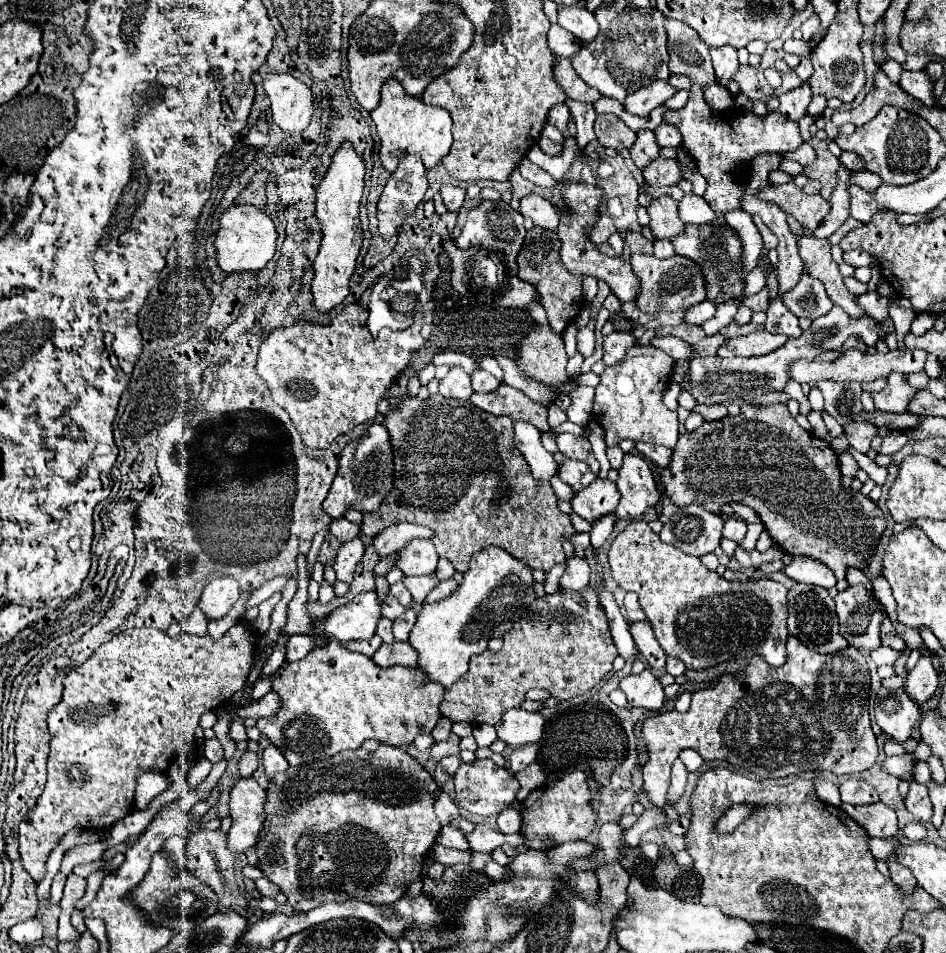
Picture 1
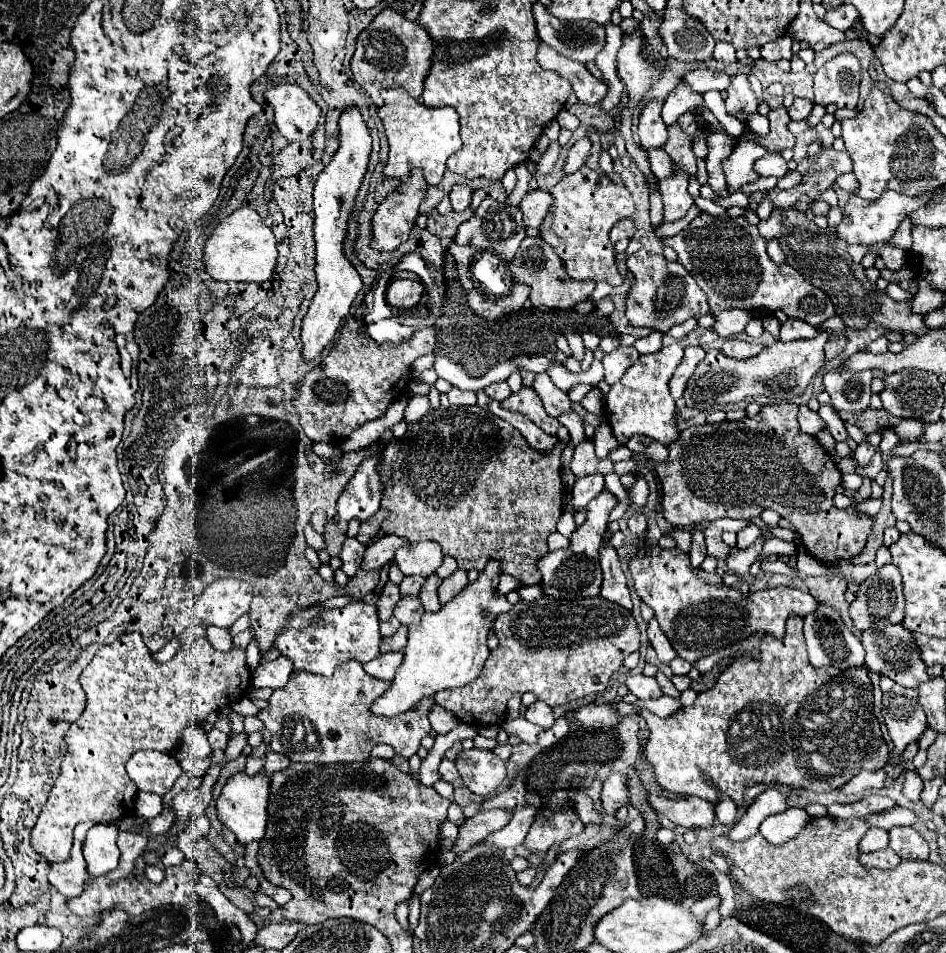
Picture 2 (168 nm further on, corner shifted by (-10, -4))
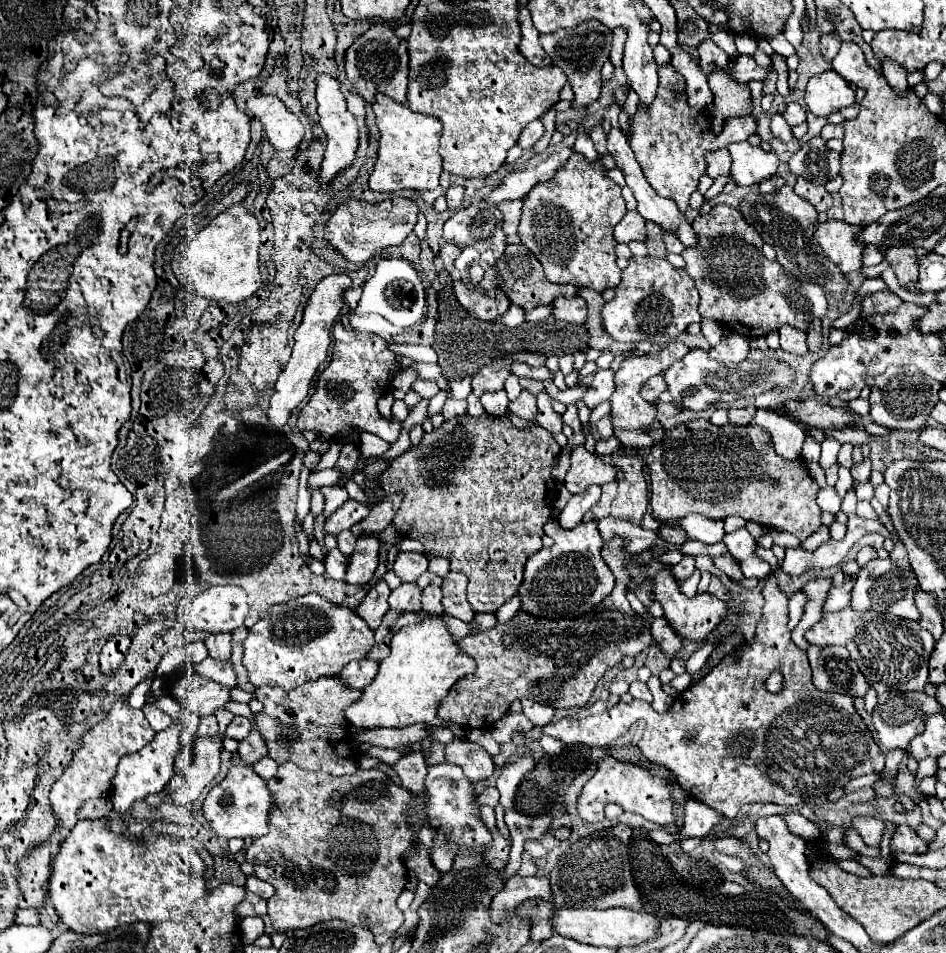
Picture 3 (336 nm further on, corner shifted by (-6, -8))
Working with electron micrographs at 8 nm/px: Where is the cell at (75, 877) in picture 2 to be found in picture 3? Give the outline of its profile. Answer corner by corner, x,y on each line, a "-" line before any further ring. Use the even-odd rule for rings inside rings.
30,908
30,910
18,910
16,912
16,924
36,926
36,924
40,924
40,912
36,912
34,908

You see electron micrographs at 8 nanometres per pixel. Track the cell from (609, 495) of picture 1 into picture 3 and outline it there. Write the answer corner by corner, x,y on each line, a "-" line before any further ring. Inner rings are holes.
596,520
578,524
572,530
564,530
562,526
556,528
556,522
546,524
546,534
554,540
554,546
542,548
538,554
530,556
526,562
524,582
520,588
522,610
534,616
580,616
594,608
594,604
602,602
614,588
614,576
606,562
600,556
604,540
600,536

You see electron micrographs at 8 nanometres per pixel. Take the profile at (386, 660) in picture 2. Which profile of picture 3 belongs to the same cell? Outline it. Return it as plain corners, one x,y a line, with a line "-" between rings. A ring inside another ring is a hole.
358,660
354,664
346,664
346,668
342,668
338,676
344,680
344,684
362,690
376,678
378,668
380,664
374,660

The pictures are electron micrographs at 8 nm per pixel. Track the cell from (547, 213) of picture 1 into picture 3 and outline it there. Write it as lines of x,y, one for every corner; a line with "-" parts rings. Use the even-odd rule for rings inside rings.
514,200
514,202
500,202
498,208
504,214
504,232
506,234
516,234
518,232
518,224
522,218
522,200

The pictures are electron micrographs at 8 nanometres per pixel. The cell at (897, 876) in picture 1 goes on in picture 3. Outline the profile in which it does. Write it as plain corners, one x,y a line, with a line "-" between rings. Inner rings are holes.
900,824
892,836
890,852
908,852
908,854
922,854
928,850
928,844
906,824

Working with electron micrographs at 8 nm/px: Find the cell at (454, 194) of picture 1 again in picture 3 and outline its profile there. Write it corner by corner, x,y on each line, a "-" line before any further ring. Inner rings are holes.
450,186
446,190
446,202
448,202
450,210
458,210
460,204
462,204
462,198
464,198
464,188
462,186

